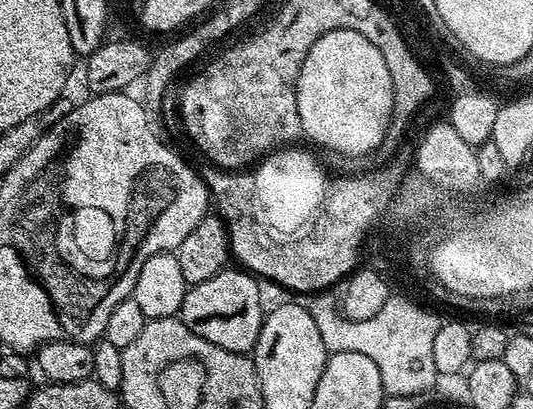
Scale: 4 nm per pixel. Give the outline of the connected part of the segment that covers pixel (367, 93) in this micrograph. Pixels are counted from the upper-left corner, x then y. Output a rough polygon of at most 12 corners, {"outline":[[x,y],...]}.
{"outline":[[327,32],[297,77],[306,139],[372,154],[393,119],[387,60]]}

